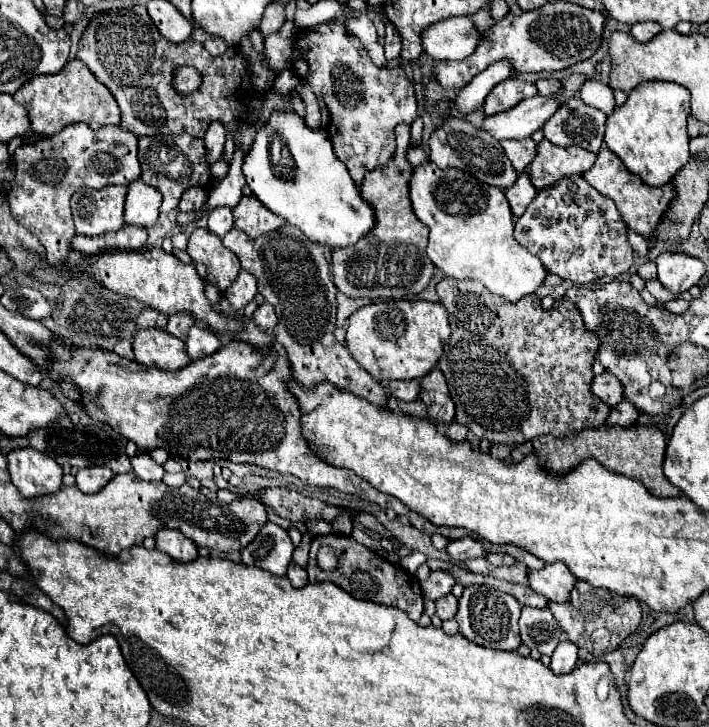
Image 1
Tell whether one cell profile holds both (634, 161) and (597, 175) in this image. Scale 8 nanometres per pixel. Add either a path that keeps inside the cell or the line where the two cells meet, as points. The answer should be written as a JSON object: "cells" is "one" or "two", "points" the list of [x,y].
{"cells":"two","points":[[604,144],[619,156],[619,159],[621,159],[631,173],[638,175],[638,178],[641,178],[647,185],[661,186],[672,182]]}

